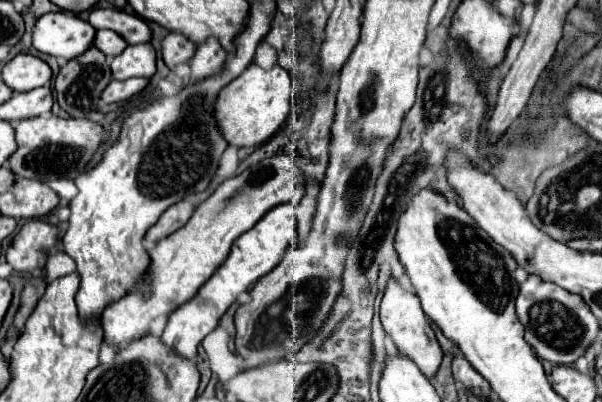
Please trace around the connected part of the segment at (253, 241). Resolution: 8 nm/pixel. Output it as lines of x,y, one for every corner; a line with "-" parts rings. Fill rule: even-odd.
279,204
271,208
263,220
255,224
255,228
247,230
243,236
239,236
227,256
227,260
217,268
217,272
201,286
197,296
177,308
161,336
161,340
171,348
173,352
179,352
183,358
195,358
197,356
197,346
201,340
217,328
217,322
221,314
233,304
233,300
241,294
247,292
259,278
269,274
285,256
287,248
297,236
297,218
295,218
295,206
293,204

